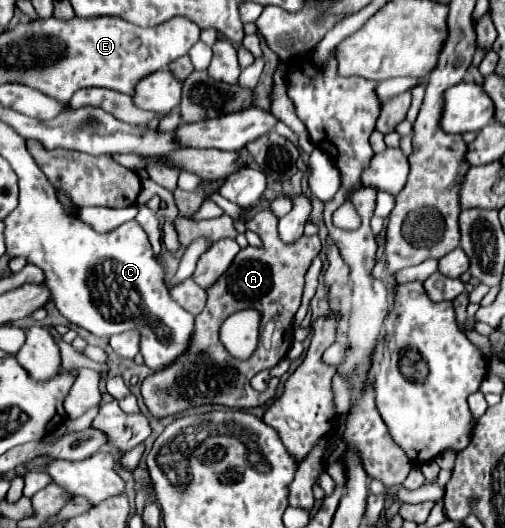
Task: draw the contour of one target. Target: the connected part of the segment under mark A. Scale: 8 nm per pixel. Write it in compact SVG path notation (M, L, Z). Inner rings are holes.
M266 208L256 212L246 228L256 232L264 246L262 248L244 248L234 258L232 266L222 274L222 278L208 290L208 304L196 318L196 332L190 344L190 350L174 362L174 366L154 372L142 382L142 398L148 406L150 414L156 418L164 418L170 414L180 414L194 406L226 406L226 408L252 408L266 404L278 388L278 378L270 380L264 392L256 392L250 386L250 378L266 368L274 368L284 354L288 352L292 340L292 318L300 306L304 276L310 268L312 260L320 254L320 238L318 236L302 236L294 244L284 244L278 238L278 218L276 214ZM292 288L292 300L290 300ZM252 306L262 314L262 340L254 356L246 362L232 358L222 350L218 342L218 326L234 312Z

